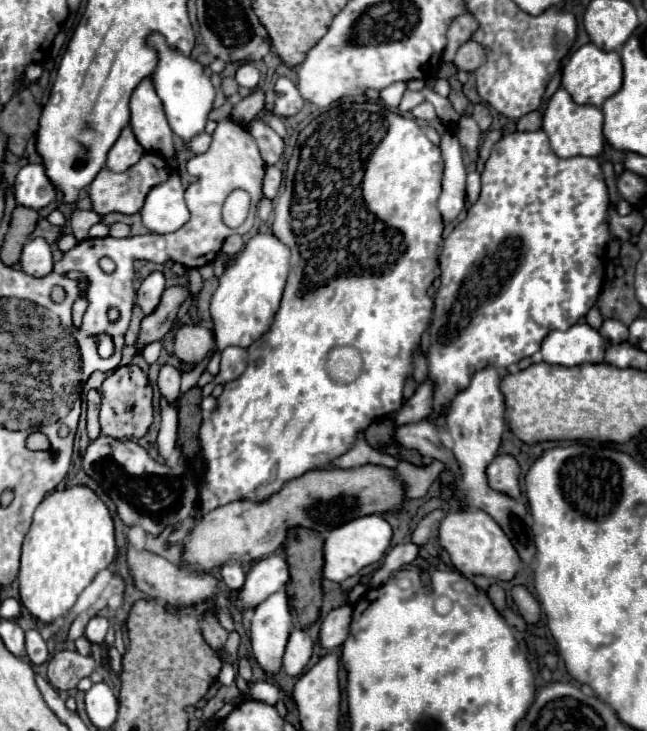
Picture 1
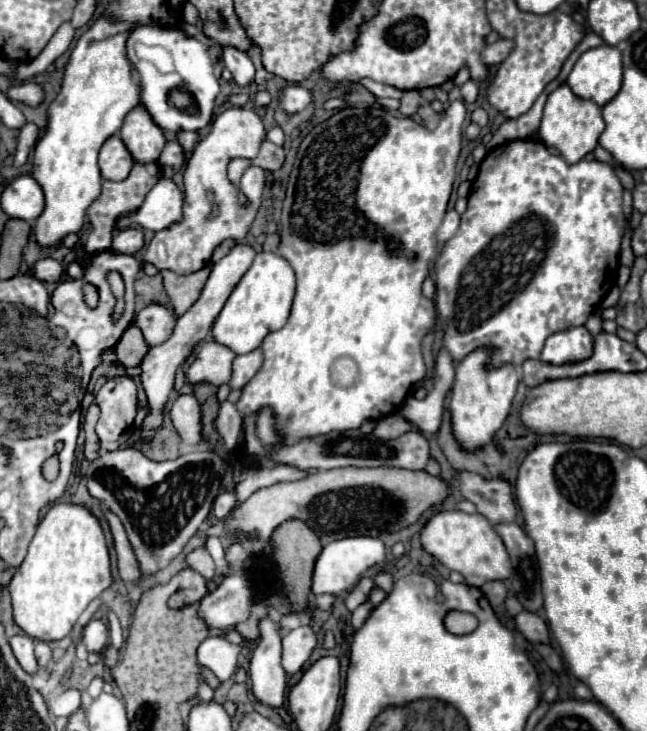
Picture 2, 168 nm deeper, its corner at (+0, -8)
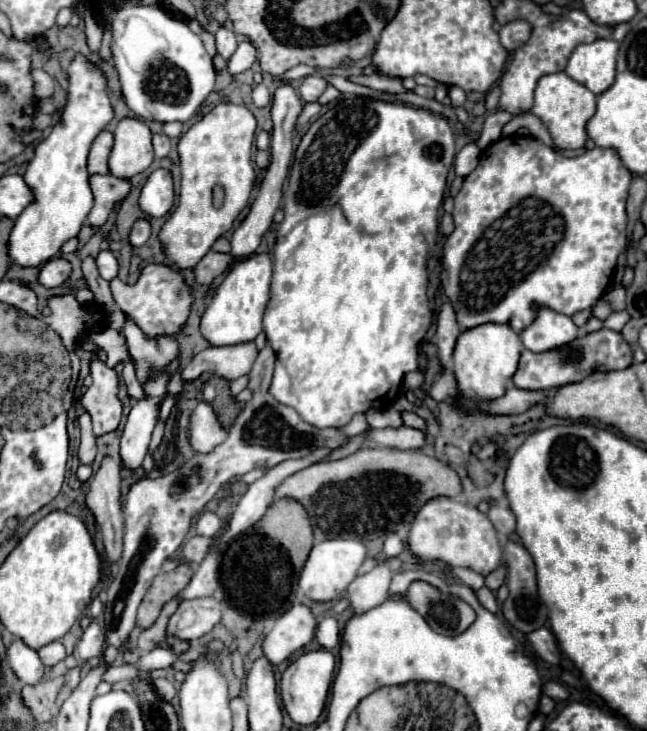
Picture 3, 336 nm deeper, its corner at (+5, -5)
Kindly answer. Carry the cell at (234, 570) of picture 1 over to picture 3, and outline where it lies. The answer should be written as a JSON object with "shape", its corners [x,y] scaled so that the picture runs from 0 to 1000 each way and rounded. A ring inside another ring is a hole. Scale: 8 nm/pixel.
{"shape":[[[315,700],[315,703],[309,703],[303,720],[306,720],[309,733],[331,733],[340,722],[340,709],[328,700]]]}

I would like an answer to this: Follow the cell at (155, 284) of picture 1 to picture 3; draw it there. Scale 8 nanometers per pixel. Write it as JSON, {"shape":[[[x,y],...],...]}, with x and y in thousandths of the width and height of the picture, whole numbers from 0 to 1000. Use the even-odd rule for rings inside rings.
{"shape":[[[195,432],[192,440],[192,460],[198,468],[198,479],[210,495],[210,514],[216,523],[229,520],[235,514],[235,503],[250,503],[269,484],[278,484],[278,476],[266,460],[244,460],[232,462],[219,454],[219,449]]]}

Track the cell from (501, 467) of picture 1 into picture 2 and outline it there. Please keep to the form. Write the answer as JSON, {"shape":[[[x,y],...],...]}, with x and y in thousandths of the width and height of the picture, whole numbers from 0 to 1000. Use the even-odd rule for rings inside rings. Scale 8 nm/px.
{"shape":[[[713,647],[713,674],[719,683],[731,685],[737,699],[762,718],[793,715],[799,707],[799,694],[784,658],[753,658],[734,647]]]}

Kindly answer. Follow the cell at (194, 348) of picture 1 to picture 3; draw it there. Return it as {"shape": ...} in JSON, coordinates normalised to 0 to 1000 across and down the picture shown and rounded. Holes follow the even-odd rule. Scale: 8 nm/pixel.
{"shape":[[[393,468],[365,473],[325,473],[303,484],[297,495],[281,506],[284,520],[300,520],[312,509],[328,509],[346,520],[362,520],[383,512],[399,479]]]}

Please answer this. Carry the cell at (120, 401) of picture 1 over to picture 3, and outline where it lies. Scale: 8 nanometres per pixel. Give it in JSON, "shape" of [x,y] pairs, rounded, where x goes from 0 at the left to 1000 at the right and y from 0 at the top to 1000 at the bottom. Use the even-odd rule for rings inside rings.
{"shape":[[[145,492],[139,509],[145,523],[127,542],[127,555],[142,569],[145,594],[161,596],[176,591],[189,572],[189,550],[182,547],[185,517],[158,492]]]}

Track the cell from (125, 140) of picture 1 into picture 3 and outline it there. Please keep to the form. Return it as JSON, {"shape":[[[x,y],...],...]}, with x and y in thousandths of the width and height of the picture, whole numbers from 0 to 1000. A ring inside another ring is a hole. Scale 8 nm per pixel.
{"shape":[[[158,178],[151,189],[142,194],[139,211],[136,211],[136,235],[139,238],[170,238],[167,216],[176,200],[176,186],[167,178]]]}

